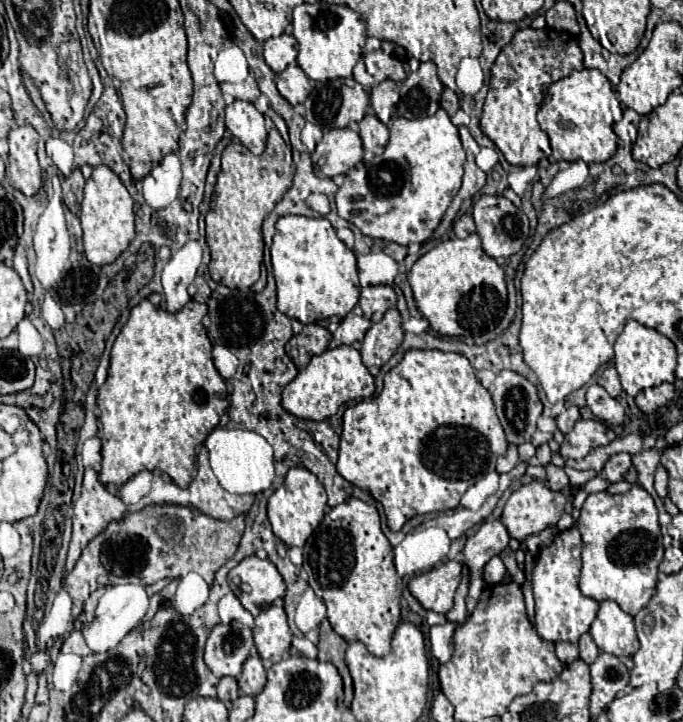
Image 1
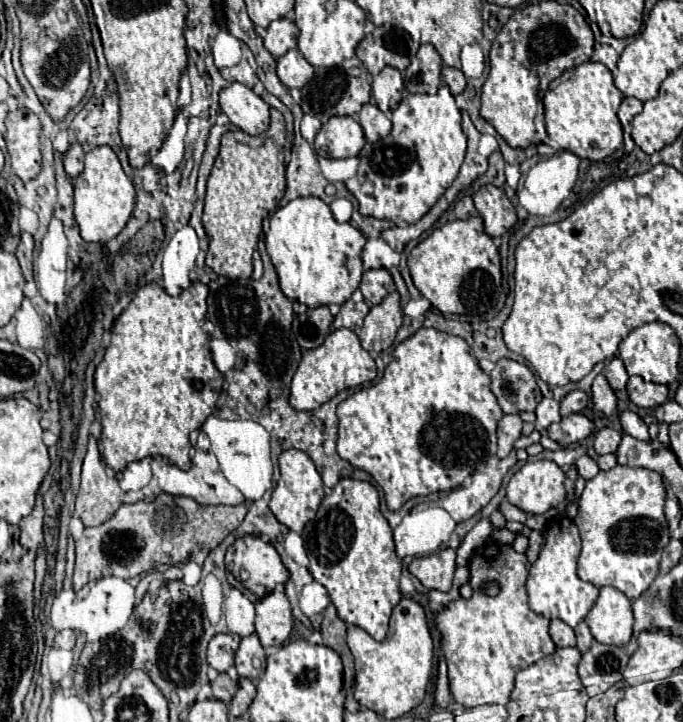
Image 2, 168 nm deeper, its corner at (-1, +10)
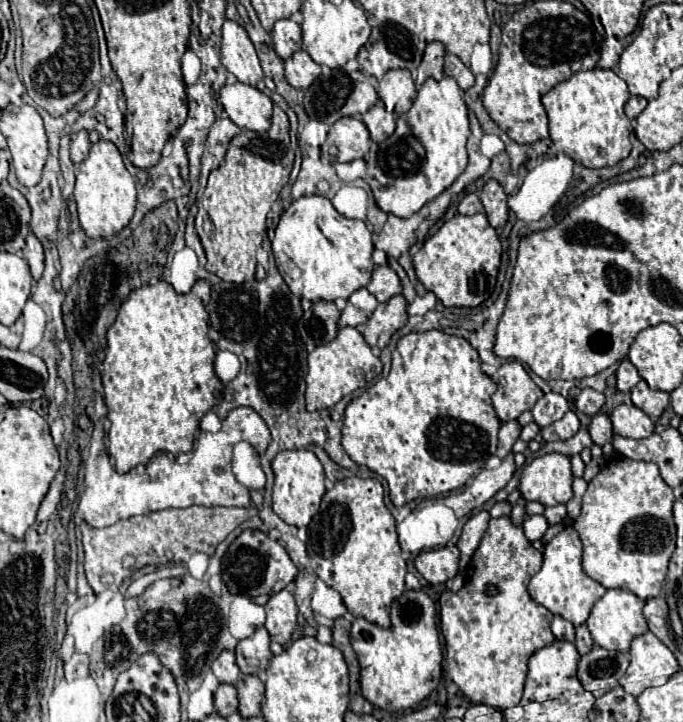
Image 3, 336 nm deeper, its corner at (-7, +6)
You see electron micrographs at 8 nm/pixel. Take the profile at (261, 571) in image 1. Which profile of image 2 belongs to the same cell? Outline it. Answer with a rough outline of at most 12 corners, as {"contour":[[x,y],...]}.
{"contour":[[255,535],[227,551],[227,569],[253,601],[289,579],[271,543]]}

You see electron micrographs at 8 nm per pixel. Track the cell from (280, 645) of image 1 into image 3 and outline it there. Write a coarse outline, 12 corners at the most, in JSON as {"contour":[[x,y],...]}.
{"contour":[[287,589],[267,601],[265,629],[285,645],[297,625],[297,605]]}

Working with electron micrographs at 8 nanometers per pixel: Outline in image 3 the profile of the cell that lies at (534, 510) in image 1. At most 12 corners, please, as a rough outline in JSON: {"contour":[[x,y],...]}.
{"contour":[[569,457],[525,465],[519,491],[549,507],[573,497]]}

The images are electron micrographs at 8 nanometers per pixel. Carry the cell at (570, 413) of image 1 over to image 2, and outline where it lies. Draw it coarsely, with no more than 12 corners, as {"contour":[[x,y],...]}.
{"contour":[[569,391],[561,399],[561,415],[583,411],[587,393]]}

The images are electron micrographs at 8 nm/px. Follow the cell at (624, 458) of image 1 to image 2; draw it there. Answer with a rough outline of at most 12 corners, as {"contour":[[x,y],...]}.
{"contour":[[611,427],[595,433],[593,447],[597,455],[617,453],[621,433]]}

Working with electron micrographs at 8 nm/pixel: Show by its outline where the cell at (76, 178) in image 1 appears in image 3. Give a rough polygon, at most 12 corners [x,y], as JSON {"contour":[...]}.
{"contour":[[87,131],[71,139],[71,161],[81,163],[87,157]]}

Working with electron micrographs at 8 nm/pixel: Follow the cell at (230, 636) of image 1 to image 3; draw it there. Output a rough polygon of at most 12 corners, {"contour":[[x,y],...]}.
{"contour":[[223,651],[213,661],[219,683],[241,677],[233,651]]}

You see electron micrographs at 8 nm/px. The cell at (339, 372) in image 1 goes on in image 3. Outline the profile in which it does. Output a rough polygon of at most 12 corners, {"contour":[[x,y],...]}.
{"contour":[[355,327],[309,353],[307,409],[367,387],[381,361]]}

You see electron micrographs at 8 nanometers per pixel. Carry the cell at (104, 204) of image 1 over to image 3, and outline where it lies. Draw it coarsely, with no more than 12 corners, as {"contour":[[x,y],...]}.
{"contour":[[111,141],[91,145],[73,195],[91,239],[131,221],[135,181]]}

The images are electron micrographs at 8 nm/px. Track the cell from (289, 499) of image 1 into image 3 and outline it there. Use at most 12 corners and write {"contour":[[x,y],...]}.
{"contour":[[307,449],[277,453],[273,511],[309,525],[325,493]]}

